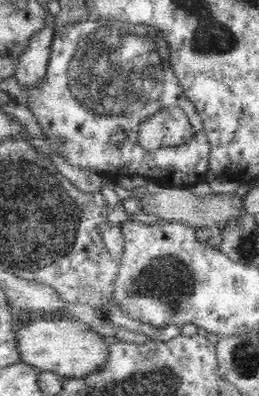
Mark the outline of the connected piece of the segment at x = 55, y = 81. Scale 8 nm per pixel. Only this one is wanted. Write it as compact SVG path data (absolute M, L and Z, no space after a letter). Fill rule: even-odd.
M99 16L55 27L44 83L34 89L21 88L28 98L26 107L32 111L42 128L46 145L72 166L107 176L112 181L125 176L142 176L158 182L164 188L189 188L198 183L206 183L211 165L212 144L198 110L188 99L176 77L176 70L172 68L170 44L166 36L158 32L158 28ZM168 107L180 107L186 112L192 122L194 136L186 143L174 147L159 147L155 150L144 148L138 138L140 123L148 121L148 117ZM118 129L126 134L126 138L119 145L112 145L108 135ZM62 137L63 142L58 144L56 139Z

